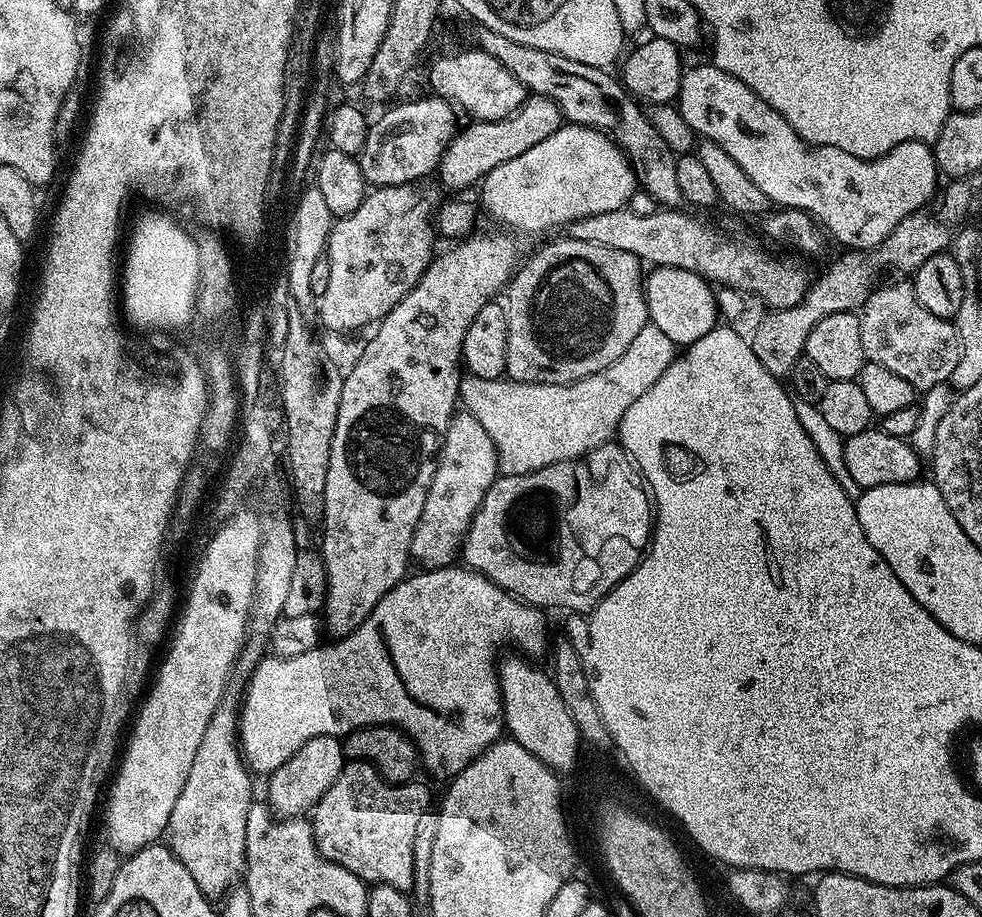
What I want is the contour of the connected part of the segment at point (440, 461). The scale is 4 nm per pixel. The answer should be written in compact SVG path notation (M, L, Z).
M460 410L448 423L448 431L442 437L442 447L436 462L436 473L422 510L422 518L412 535L413 561L421 560L425 569L446 568L457 559L464 535L477 510L480 509L486 490L498 475L496 448L482 424L466 410Z

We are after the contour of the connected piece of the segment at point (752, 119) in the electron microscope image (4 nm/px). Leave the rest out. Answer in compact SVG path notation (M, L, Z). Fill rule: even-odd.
M711 62L696 64L685 71L674 103L686 126L690 126L697 137L722 146L722 150L742 166L742 174L762 190L771 205L781 209L797 208L808 213L828 236L830 234L838 243L844 244L840 246L845 249L875 250L892 233L894 226L902 222L902 218L921 211L937 195L936 157L925 141L907 140L876 160L863 160L854 154L846 154L846 150L825 144L813 147L796 133L794 126L790 126L778 110L762 102L746 82L726 74Z

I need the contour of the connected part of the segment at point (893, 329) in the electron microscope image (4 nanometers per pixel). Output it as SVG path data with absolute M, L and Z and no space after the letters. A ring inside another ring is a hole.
M896 282L869 293L867 302L859 311L862 333L862 346L865 359L869 363L885 366L894 374L901 375L910 382L918 392L925 392L934 386L947 383L956 368L960 358L960 338L955 323L952 320L938 318L931 314L919 302L916 287L913 283Z

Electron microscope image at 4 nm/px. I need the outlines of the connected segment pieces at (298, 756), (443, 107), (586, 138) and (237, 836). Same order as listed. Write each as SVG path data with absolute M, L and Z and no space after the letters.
M315 736L307 740L294 755L286 758L278 770L267 777L268 797L266 803L280 818L300 818L311 813L316 803L334 786L334 778L342 774L346 763L344 745L339 736Z
M435 94L428 96L428 98L398 104L388 109L377 121L374 120L369 125L366 142L358 157L365 183L374 188L409 185L431 171L433 173L439 167L440 160L458 133L460 124L456 122L458 112L451 101Z
M565 123L562 127L560 127L558 130L554 130L554 134L550 134L550 138L546 138L542 142L538 142L538 146L533 146L530 148L530 150L526 150L524 154L519 154L516 158L511 158L509 161L506 161L504 164L499 164L498 166L494 167L492 170L490 170L482 179L482 183L479 185L478 190L480 190L480 200L479 203L482 205L484 203L484 208L486 211L488 211L488 216L492 220L497 220L500 224L505 224L506 227L509 228L512 232L521 232L524 236L540 236L543 234L543 232L552 232L555 230L555 228L560 228L560 230L567 229L569 224L574 223L578 219L582 218L588 218L590 215L596 215L596 214L603 214L607 211L614 211L618 210L619 208L625 207L627 205L628 200L632 195L635 194L635 192L638 190L638 181L637 181L637 174L635 169L632 167L632 165L629 163L629 159L624 155L623 149L619 147L615 143L615 141L607 134L601 132L598 129L594 128L588 128L586 125L580 125L580 124L574 124L574 123Z
M228 694L217 705L216 712L206 726L206 732L202 734L198 754L194 754L194 766L190 766L190 774L182 786L182 794L178 794L178 802L174 802L166 833L167 847L171 848L178 862L182 862L186 870L190 870L190 878L198 882L198 890L202 890L202 894L209 898L223 897L243 877L246 862L246 818L254 803L253 777L244 757L240 755L237 704L237 697L235 700Z

